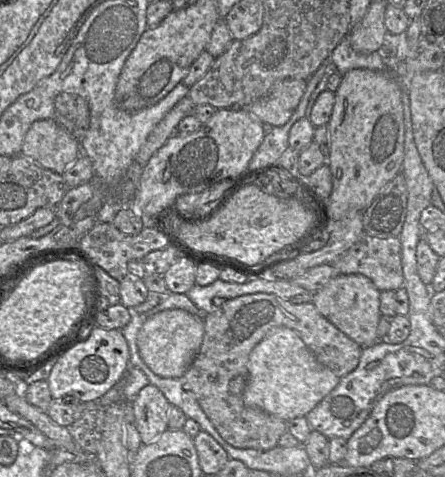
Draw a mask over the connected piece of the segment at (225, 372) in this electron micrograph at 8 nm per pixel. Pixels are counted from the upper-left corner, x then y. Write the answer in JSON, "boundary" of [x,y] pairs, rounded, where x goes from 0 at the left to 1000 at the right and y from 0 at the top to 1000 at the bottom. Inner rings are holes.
{"boundary":[[[600,614],[553,616],[508,629],[483,652],[467,656],[458,665],[458,704],[449,732],[418,782],[402,792],[409,813],[434,824],[497,918],[528,939],[602,945],[625,935],[629,916],[645,904],[643,883],[578,853],[560,853],[546,841],[546,824],[557,799],[560,744],[611,688],[645,686],[661,692],[703,740],[710,755],[739,771],[762,792],[796,778],[804,767],[813,727],[802,717],[778,704],[726,665],[703,633],[656,637],[647,627]]]}

